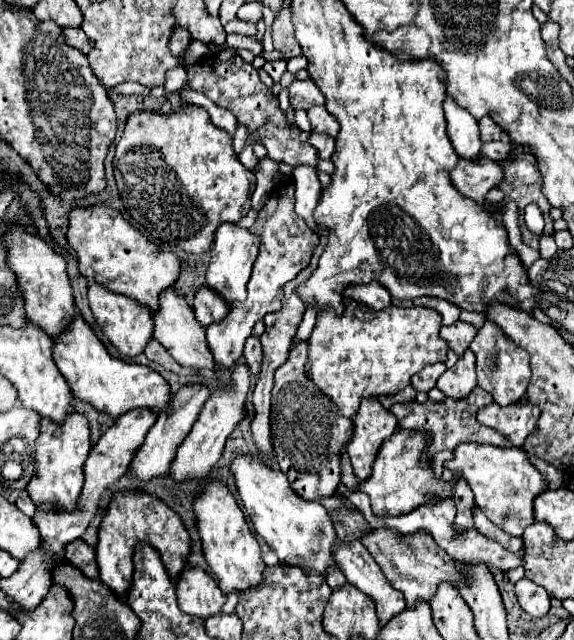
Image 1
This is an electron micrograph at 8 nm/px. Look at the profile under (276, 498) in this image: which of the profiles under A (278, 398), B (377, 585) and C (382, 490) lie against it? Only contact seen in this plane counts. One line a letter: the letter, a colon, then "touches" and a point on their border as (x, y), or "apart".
A: touches (292, 487)
B: touches (332, 552)
C: apart

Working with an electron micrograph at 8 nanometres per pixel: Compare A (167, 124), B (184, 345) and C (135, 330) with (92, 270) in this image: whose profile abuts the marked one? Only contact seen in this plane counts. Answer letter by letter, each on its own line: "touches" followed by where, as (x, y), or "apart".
A: touches (143, 235)
B: touches (159, 296)
C: touches (123, 295)

